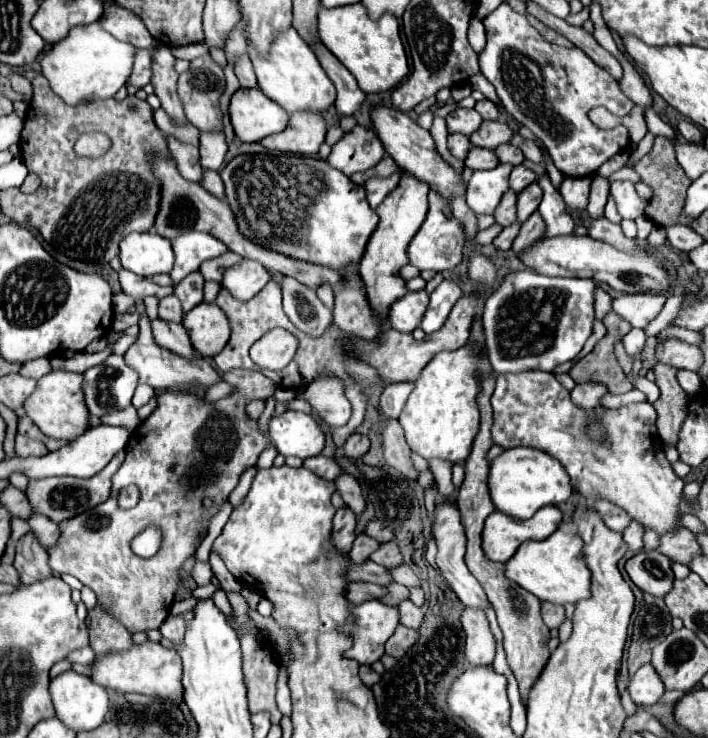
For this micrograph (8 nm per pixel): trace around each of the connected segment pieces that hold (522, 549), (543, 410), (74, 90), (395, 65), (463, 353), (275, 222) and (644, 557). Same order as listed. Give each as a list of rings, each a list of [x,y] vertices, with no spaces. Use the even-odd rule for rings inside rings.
[[[557,529],[543,541],[525,541],[519,545],[515,555],[505,563],[507,577],[541,601],[565,605],[587,599],[591,571],[587,569],[587,563],[581,555],[581,545],[583,543],[577,533],[567,533],[563,529]]]
[[[525,371],[525,373],[505,373],[497,375],[497,387],[491,397],[493,405],[493,441],[505,449],[511,447],[533,447],[555,457],[571,477],[571,485],[589,501],[597,495],[613,501],[625,509],[641,525],[655,529],[659,535],[677,529],[677,503],[683,495],[683,481],[675,475],[671,463],[661,451],[661,439],[655,427],[655,409],[651,403],[629,403],[619,409],[581,409],[571,401],[569,391],[547,371]],[[597,425],[603,435],[591,437],[589,427]]]
[[[105,15],[97,23],[73,27],[73,31],[69,31],[65,39],[55,43],[51,51],[41,59],[43,75],[49,79],[53,91],[69,105],[113,97],[123,85],[127,85],[127,79],[133,71],[137,49],[131,43],[119,41],[111,33],[107,33],[101,25],[103,19]]]
[[[363,3],[343,5],[337,9],[321,9],[319,39],[355,75],[359,87],[365,93],[383,93],[395,89],[409,73],[405,49],[399,37],[399,21],[391,13],[385,13],[373,21],[369,19]]]
[[[461,347],[457,351],[451,353],[439,353],[431,359],[431,363],[421,371],[419,379],[415,381],[415,389],[411,391],[401,415],[399,415],[399,423],[405,431],[405,439],[411,447],[413,453],[421,455],[423,459],[443,459],[443,461],[451,461],[451,463],[463,463],[471,451],[473,445],[473,437],[479,431],[479,409],[475,403],[477,397],[477,389],[479,389],[479,377],[481,373],[489,373],[491,365],[483,355],[477,355],[477,351],[473,347]]]
[[[247,153],[231,159],[223,171],[225,199],[237,217],[239,231],[253,243],[279,251],[283,255],[303,259],[315,265],[339,269],[345,263],[357,263],[365,251],[369,235],[377,227],[377,213],[369,207],[365,189],[355,185],[347,175],[329,167],[323,159],[297,157],[297,155],[271,155],[271,153]]]
[[[641,551],[627,559],[625,571],[629,579],[649,595],[663,597],[671,591],[673,583],[673,571],[671,571],[671,559],[657,551]]]

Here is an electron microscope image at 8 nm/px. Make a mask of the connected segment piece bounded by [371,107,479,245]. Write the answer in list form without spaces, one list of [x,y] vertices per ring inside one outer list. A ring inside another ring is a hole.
[[[375,107],[371,111],[373,115],[373,129],[375,133],[379,135],[385,151],[395,159],[395,163],[411,173],[413,177],[417,177],[419,181],[427,183],[431,189],[435,189],[445,201],[449,201],[449,209],[453,213],[453,217],[461,223],[463,231],[465,231],[465,239],[467,243],[475,245],[475,237],[479,233],[477,229],[477,215],[469,209],[469,205],[465,203],[465,183],[463,183],[463,175],[459,171],[455,171],[439,153],[437,153],[437,147],[435,147],[435,141],[431,137],[429,131],[421,129],[415,121],[411,121],[405,113],[401,111],[395,111],[395,109],[389,109],[389,107]]]

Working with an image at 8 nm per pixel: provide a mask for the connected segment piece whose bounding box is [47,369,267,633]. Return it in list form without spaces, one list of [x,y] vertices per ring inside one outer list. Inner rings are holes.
[[[233,369],[225,373],[225,379],[229,379],[229,383],[237,387],[237,391],[215,403],[209,403],[189,391],[159,393],[155,411],[133,431],[129,439],[127,457],[119,471],[113,475],[111,497],[105,503],[59,523],[59,541],[57,545],[47,549],[49,567],[53,567],[53,571],[57,571],[59,575],[69,573],[77,577],[85,587],[93,589],[97,601],[109,613],[113,613],[113,617],[117,617],[131,633],[159,629],[159,625],[165,621],[167,611],[173,605],[177,569],[195,553],[199,543],[205,539],[209,531],[209,521],[219,513],[229,493],[237,487],[243,471],[255,467],[257,457],[267,447],[267,439],[265,435],[261,435],[257,421],[245,415],[249,375],[253,375],[253,371],[249,369]],[[127,485],[137,485],[141,491],[141,499],[133,509],[119,509],[117,493]],[[205,497],[213,501],[211,509],[203,507]],[[147,525],[159,525],[163,529],[163,543],[155,557],[141,559],[131,551],[129,543]]]

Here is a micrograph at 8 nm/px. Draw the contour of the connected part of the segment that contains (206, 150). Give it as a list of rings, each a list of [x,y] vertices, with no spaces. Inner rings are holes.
[[[201,133],[199,151],[201,151],[201,165],[203,165],[203,169],[219,171],[223,167],[223,159],[225,159],[225,153],[227,153],[225,135]]]

